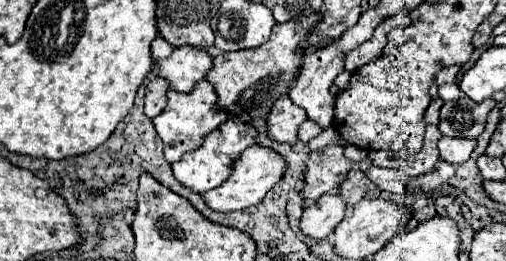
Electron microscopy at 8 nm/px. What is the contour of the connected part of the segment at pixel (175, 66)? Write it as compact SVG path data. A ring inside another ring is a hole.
M178 47L170 57L158 59L158 75L170 81L170 87L180 93L188 93L194 89L198 81L202 81L210 67L212 55L200 47Z

